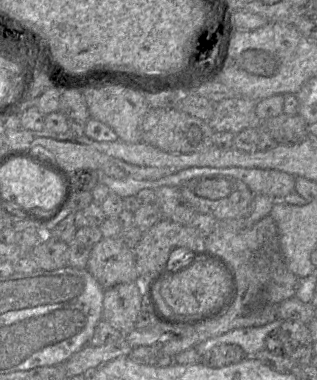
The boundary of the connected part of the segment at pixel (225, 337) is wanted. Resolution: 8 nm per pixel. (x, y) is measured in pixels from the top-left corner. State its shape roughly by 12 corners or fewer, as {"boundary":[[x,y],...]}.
{"boundary":[[283,321],[237,328],[194,347],[200,356],[219,344],[239,345],[247,356],[265,349]]}

